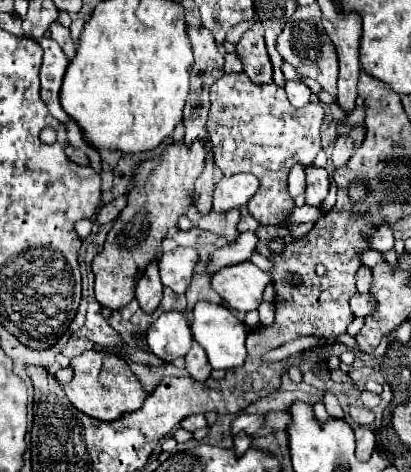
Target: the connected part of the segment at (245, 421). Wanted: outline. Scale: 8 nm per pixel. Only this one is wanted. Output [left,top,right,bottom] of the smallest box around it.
[231,414,263,436]

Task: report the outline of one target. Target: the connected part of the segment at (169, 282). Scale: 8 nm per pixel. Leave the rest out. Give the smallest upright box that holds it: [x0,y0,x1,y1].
[159,248,197,296]

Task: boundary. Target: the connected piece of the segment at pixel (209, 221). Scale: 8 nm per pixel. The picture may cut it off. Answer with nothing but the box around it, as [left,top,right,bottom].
[199,210,239,242]

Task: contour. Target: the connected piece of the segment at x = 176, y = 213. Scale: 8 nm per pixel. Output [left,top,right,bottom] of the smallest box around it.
[93,140,207,310]

